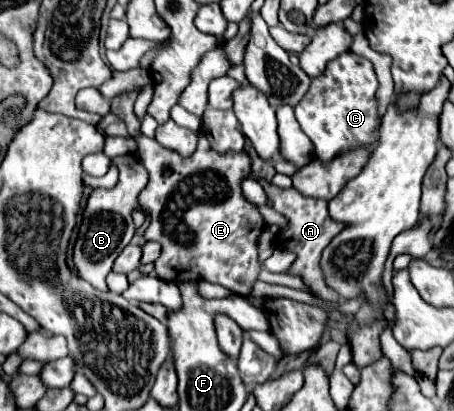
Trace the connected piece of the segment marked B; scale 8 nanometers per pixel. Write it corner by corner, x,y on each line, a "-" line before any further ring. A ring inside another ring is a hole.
131,153
113,157
111,165
115,165
119,169
119,181
113,189
103,189
103,187
93,189
93,193
89,195
87,205
83,209
83,219
77,229
77,239
73,245
73,271
81,279
85,279
93,287
97,287
99,291
107,291
105,277
113,269
113,261
117,259
117,255
129,245
129,241
135,233
133,217
131,217
133,211
141,211
141,213
145,213
145,217
149,217
149,211
145,207
141,207
139,199
137,199
139,193
149,183
149,175
147,175
145,167
141,167
141,171
139,171
139,161
135,161
135,155
131,155

